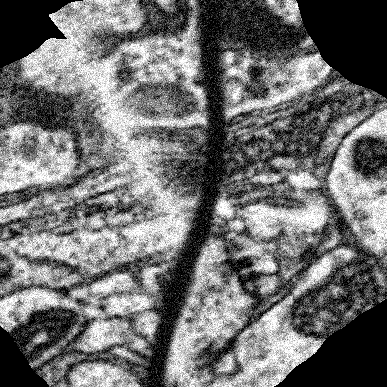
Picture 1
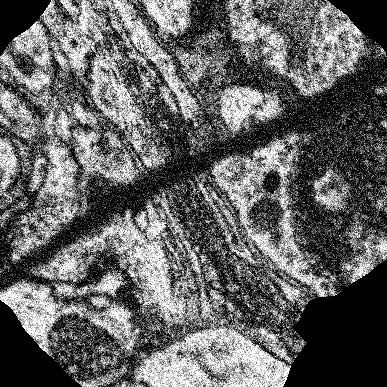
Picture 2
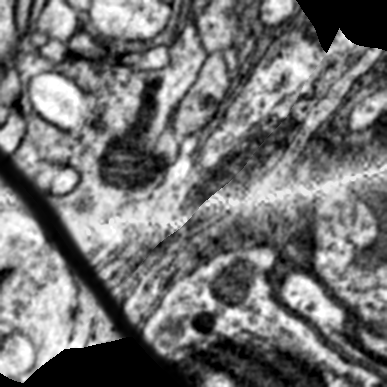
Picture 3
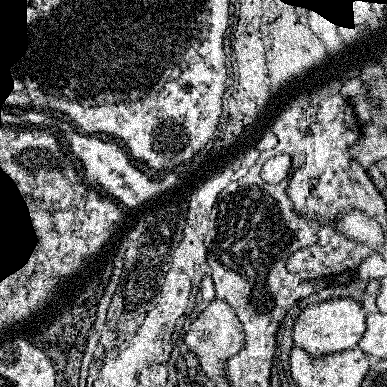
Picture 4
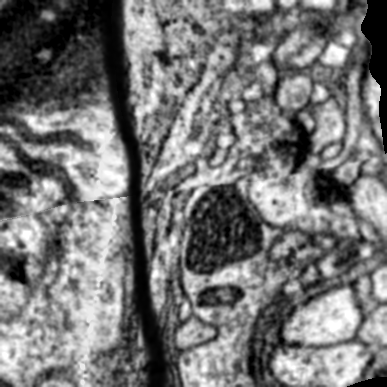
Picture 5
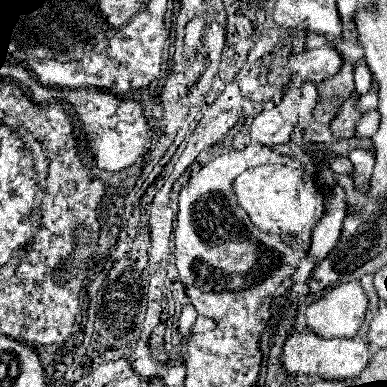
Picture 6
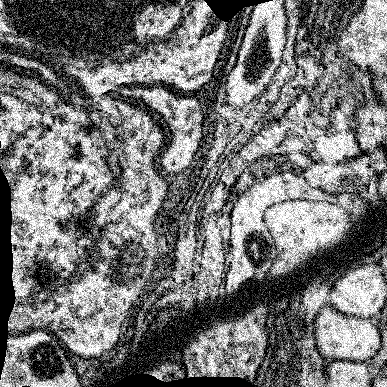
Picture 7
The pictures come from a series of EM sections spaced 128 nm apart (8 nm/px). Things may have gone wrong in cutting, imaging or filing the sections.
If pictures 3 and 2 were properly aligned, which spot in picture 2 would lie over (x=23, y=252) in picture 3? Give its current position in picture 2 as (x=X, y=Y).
(x=168, y=370)

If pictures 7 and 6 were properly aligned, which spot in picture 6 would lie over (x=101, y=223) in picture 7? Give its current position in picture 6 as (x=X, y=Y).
(x=52, y=218)

